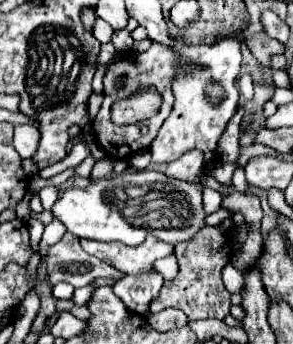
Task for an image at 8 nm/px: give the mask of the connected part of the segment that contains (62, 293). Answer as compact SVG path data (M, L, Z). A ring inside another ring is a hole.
M60 282L53 288L53 295L59 300L70 300L74 292L74 287L67 282Z

